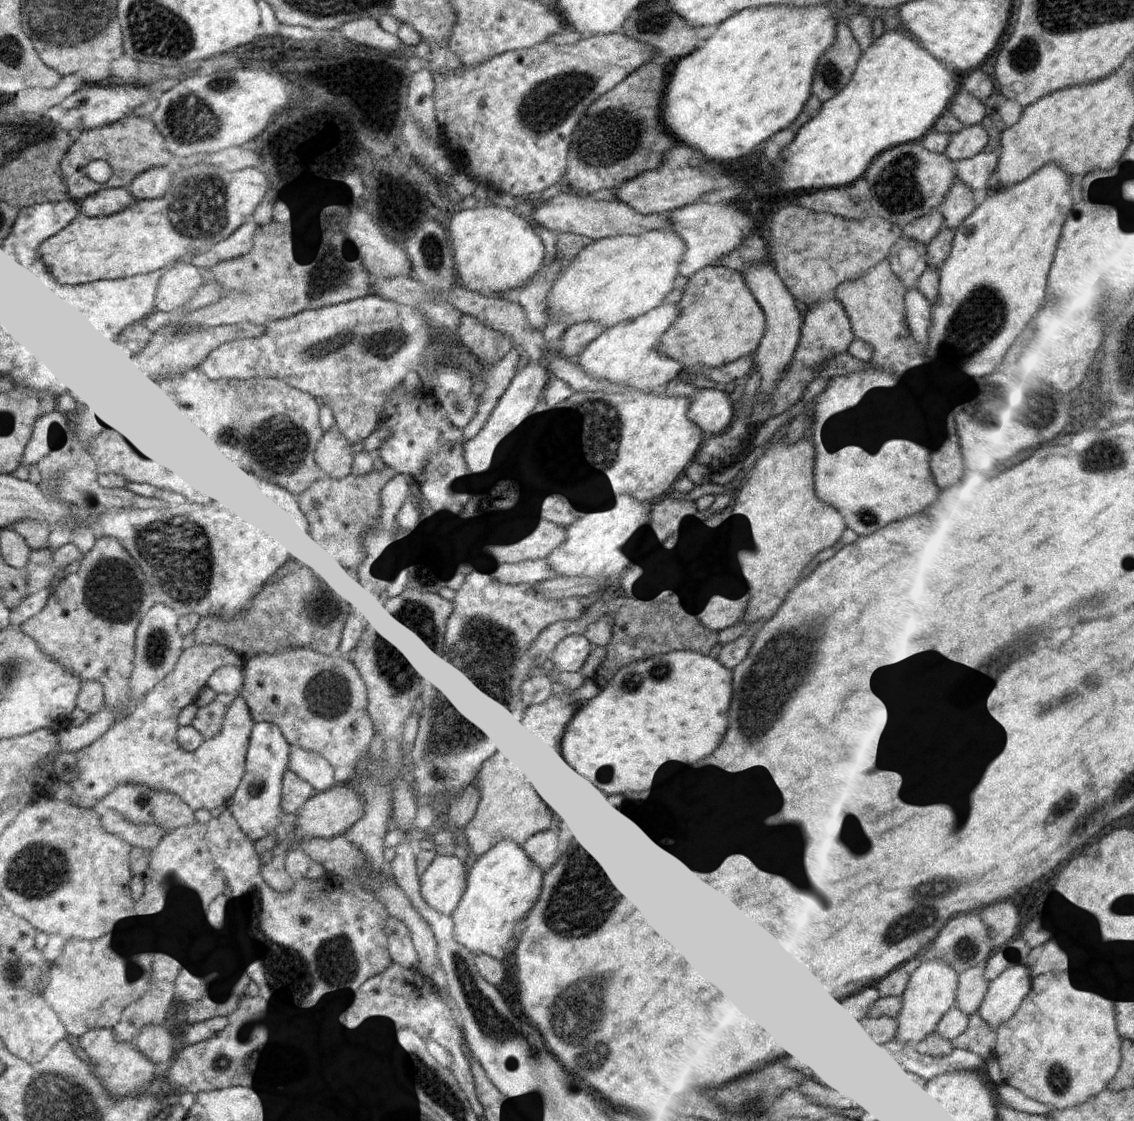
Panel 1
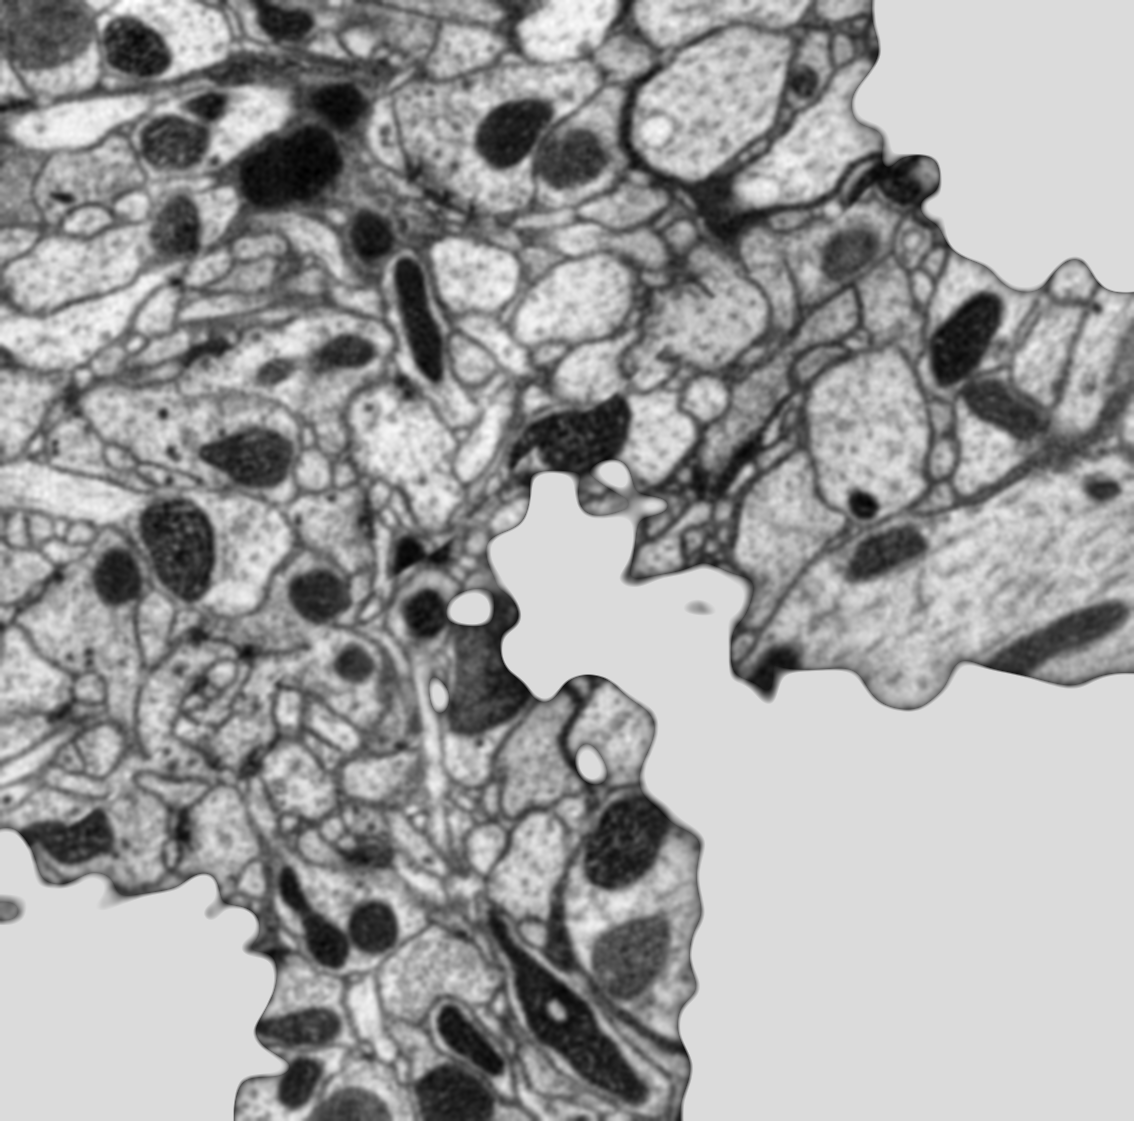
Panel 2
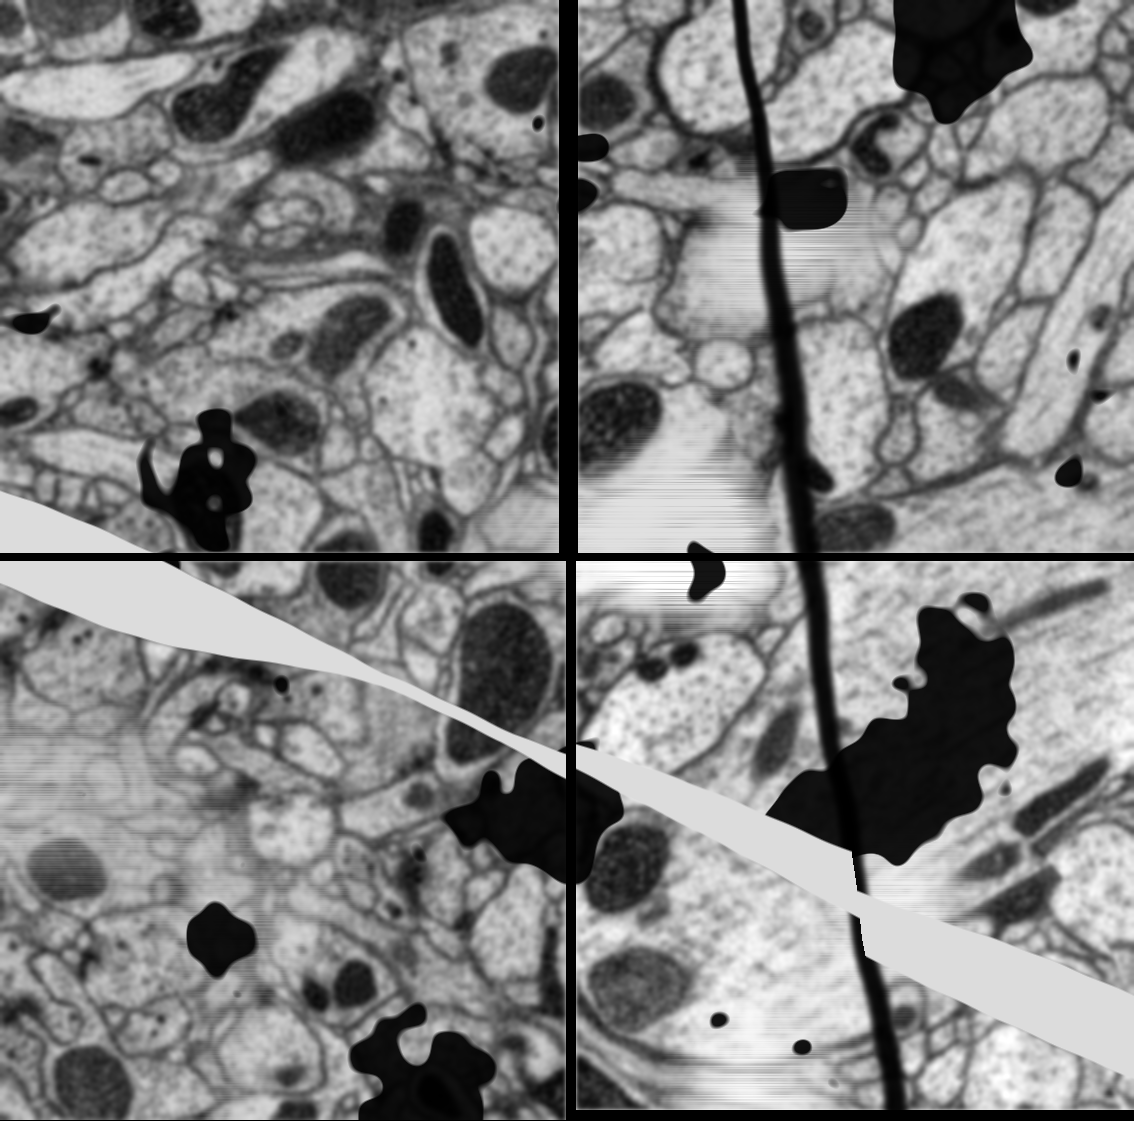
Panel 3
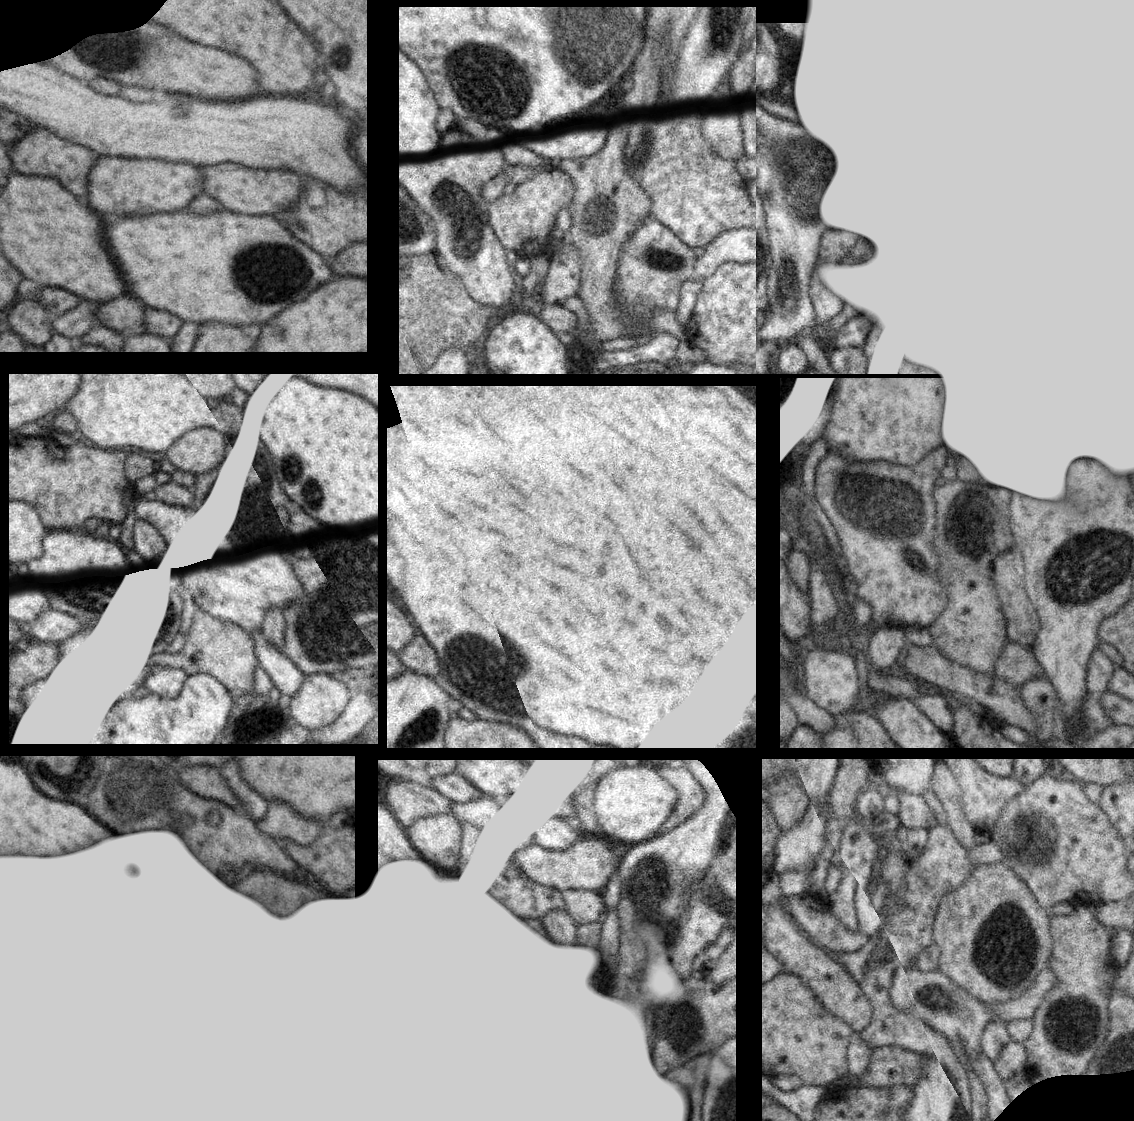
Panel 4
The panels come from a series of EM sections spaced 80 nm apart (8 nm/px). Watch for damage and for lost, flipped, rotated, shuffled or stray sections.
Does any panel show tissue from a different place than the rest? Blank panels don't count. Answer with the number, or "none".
none

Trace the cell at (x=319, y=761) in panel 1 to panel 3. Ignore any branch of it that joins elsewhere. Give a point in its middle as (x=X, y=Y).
(x=301, y=745)

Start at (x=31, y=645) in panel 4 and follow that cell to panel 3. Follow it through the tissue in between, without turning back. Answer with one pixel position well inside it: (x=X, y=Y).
(x=512, y=341)

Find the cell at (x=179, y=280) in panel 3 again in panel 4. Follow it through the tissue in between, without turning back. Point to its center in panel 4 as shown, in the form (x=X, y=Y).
(x=885, y=644)

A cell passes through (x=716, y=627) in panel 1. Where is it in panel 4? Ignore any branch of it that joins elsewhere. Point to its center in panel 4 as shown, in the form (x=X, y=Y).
(x=195, y=451)

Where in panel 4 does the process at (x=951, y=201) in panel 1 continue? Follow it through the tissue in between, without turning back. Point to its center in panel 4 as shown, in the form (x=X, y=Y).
(x=74, y=323)

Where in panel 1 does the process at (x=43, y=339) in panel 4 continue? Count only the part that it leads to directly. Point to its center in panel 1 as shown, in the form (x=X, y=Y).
(x=971, y=140)

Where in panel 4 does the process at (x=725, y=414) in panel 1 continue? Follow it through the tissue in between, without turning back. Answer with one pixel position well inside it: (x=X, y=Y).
(x=18, y=529)

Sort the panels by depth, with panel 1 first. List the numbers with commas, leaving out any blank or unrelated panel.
1, 2, 3, 4

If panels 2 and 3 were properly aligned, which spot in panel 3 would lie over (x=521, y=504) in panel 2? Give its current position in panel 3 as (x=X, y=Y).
(x=528, y=501)

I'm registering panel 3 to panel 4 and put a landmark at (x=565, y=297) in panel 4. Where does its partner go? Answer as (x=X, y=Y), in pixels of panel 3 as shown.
(x=342, y=888)

